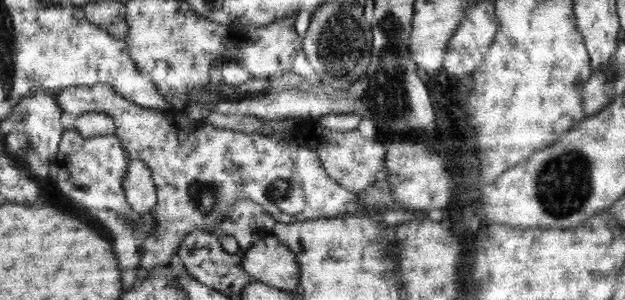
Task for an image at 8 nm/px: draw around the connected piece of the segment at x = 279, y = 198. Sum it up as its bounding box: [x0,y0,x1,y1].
[56,83,355,275]

